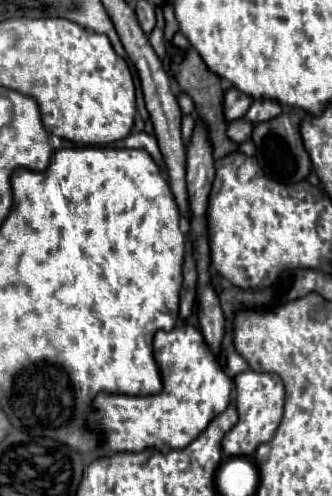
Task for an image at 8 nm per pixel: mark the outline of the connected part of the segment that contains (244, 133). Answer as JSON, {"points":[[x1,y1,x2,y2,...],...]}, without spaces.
{"points":[[234,120,228,124,228,138,242,144,246,140,250,140,250,134,252,134,252,124,246,124,246,120]]}

